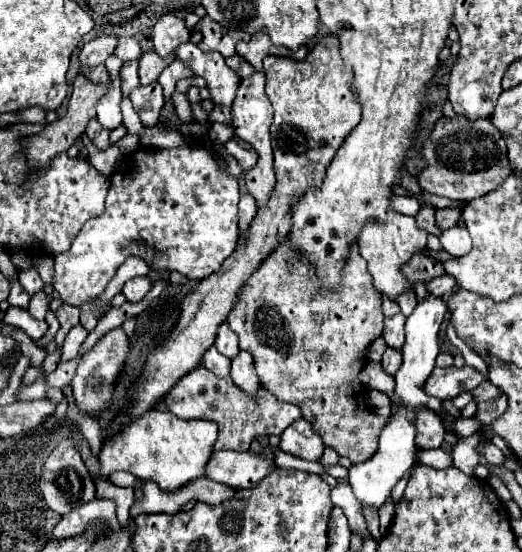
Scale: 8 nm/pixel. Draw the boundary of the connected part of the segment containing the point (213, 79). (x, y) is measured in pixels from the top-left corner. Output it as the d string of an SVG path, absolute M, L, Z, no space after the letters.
M184 42L176 50L178 60L190 68L196 76L202 76L206 80L206 88L212 92L210 100L218 106L230 106L238 84L240 76L226 66L222 54L216 52L202 52L196 44Z

